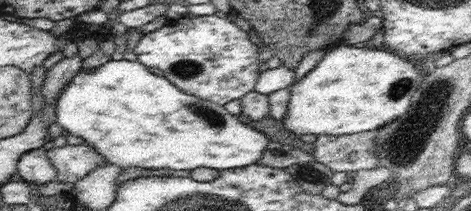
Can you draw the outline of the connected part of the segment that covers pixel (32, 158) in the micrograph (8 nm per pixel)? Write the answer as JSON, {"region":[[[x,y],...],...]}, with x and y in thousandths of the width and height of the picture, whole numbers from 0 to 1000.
{"region":[[[93,697],[51,725],[36,768],[36,844],[81,877],[115,853],[119,801],[100,744]]]}

